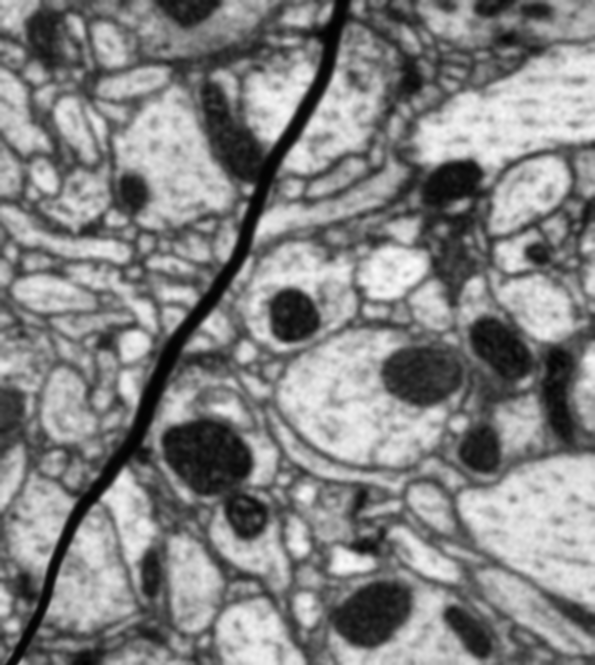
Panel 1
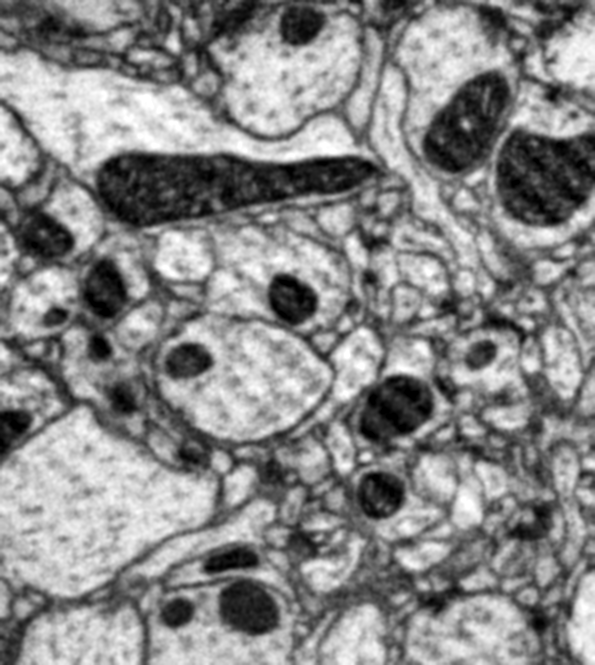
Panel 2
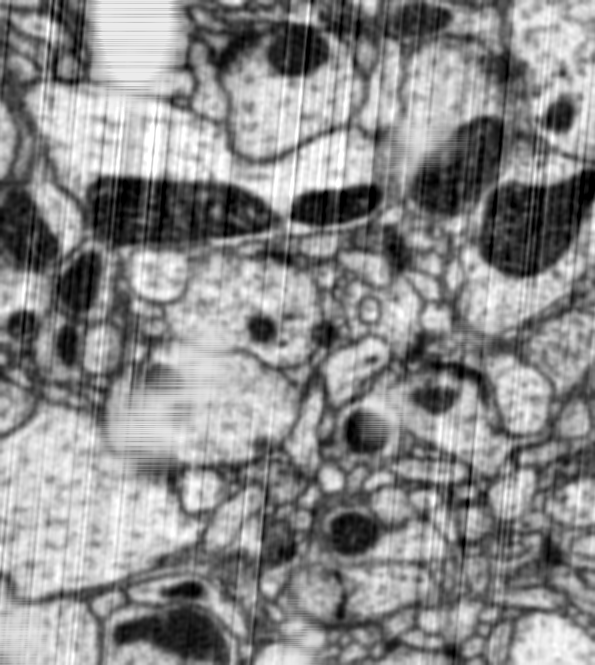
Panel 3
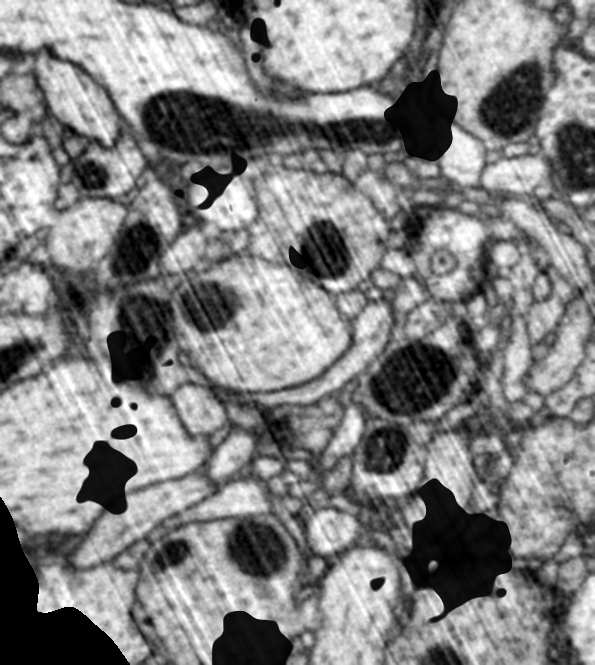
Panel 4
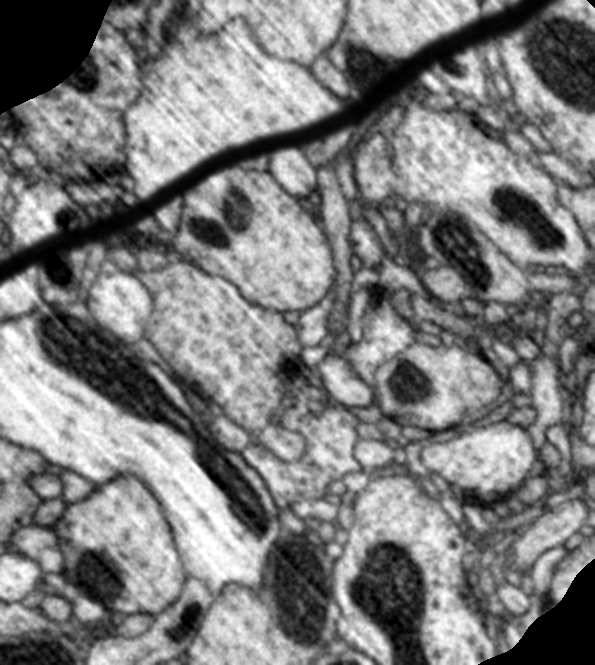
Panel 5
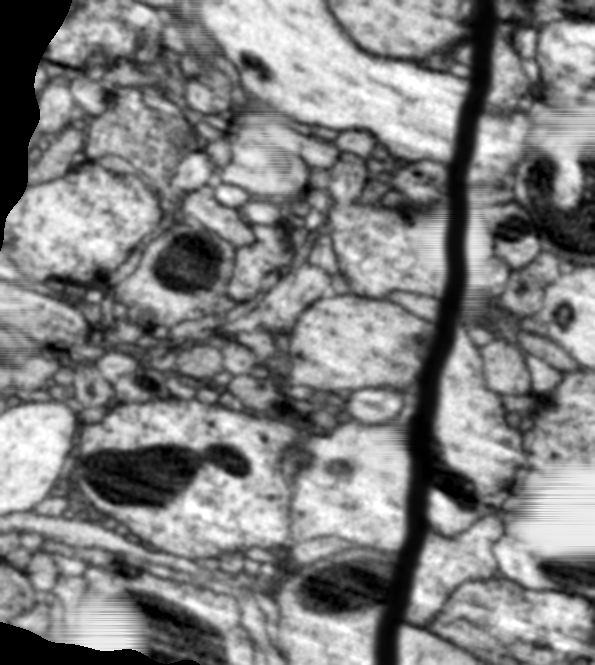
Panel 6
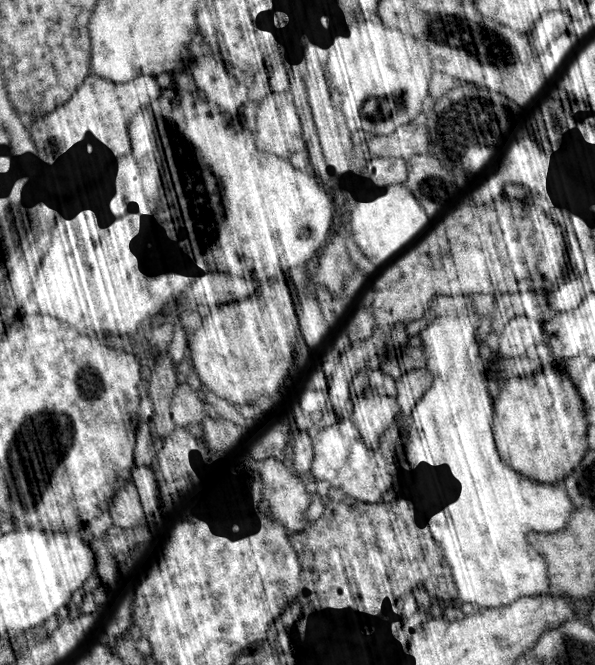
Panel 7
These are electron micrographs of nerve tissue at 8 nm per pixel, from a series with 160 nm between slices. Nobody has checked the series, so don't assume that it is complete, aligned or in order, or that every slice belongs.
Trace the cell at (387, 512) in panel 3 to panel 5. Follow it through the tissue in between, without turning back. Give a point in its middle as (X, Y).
(445, 283)

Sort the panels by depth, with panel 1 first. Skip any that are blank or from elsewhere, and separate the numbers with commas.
1, 4, 2, 3, 5, 6, 7

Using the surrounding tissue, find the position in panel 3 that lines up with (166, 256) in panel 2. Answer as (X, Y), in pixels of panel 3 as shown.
(140, 275)

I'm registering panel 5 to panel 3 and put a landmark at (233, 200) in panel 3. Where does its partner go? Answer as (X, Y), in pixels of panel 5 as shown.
(138, 412)

